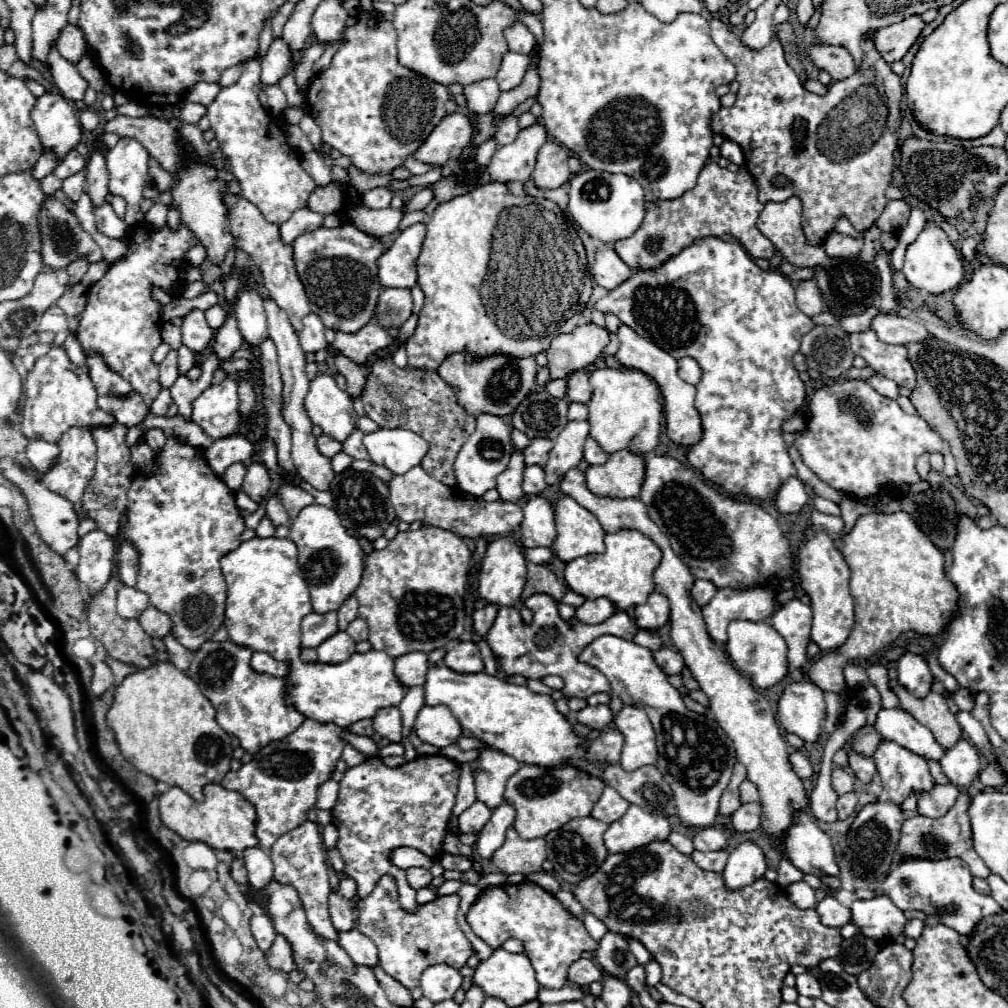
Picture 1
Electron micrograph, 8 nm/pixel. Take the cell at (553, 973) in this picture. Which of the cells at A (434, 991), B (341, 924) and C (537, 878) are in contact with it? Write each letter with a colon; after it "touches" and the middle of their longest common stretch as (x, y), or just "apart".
A: apart
B: apart
C: touches (539, 886)

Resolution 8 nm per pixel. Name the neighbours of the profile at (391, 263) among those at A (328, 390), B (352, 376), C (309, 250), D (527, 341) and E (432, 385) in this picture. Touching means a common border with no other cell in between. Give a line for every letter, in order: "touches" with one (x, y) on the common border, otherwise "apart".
A: apart
B: apart
C: touches (376, 270)
D: touches (420, 252)
E: apart

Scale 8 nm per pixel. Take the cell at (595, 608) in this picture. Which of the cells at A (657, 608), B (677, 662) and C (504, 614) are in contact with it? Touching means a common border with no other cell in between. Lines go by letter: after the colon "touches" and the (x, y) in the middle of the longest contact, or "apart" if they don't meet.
A: apart
B: apart
C: touches (597, 623)

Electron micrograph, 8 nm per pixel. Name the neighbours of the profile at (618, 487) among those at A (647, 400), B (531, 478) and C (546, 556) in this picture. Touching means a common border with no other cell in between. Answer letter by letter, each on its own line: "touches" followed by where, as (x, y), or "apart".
A: touches (628, 448)
B: apart
C: apart

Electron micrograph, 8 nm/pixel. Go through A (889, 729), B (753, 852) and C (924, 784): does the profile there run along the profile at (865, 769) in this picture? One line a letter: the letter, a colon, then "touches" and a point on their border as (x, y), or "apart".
A: apart
B: apart
C: touches (875, 766)

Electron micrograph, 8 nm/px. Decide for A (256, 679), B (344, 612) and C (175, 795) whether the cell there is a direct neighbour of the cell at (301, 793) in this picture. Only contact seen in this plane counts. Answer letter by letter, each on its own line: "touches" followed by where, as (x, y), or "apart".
A: touches (278, 739)
B: apart
C: touches (249, 802)

